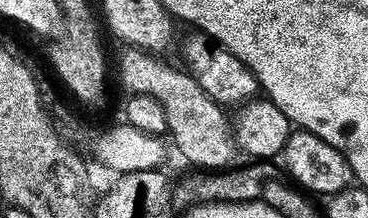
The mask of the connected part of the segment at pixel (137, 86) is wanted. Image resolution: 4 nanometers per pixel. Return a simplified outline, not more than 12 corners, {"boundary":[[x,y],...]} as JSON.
{"boundary":[[130,47],[126,93],[151,96],[168,137],[202,171],[233,166],[227,110],[185,68]]}

